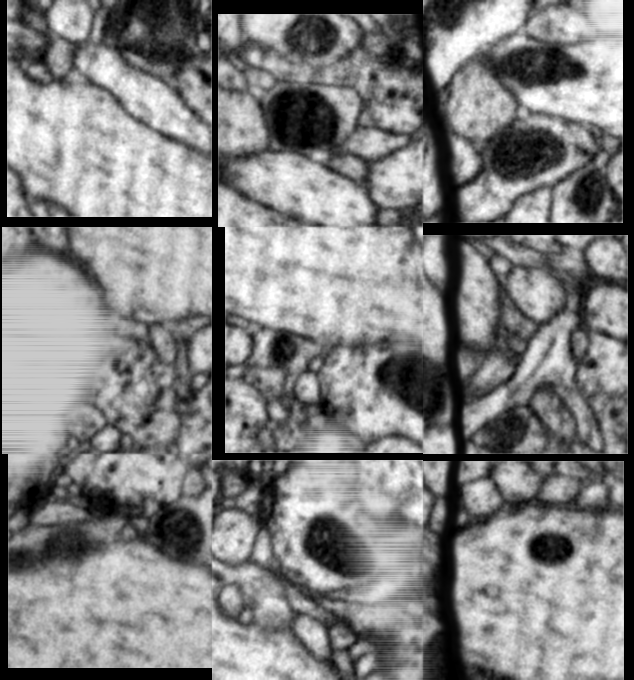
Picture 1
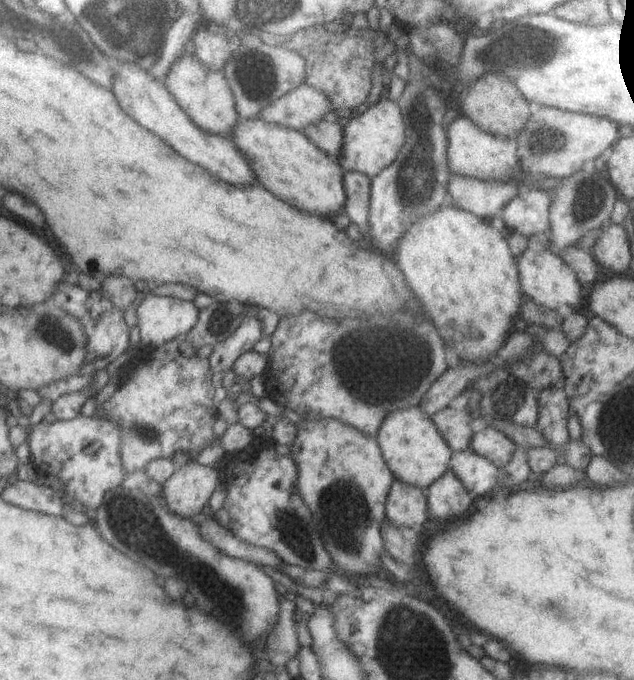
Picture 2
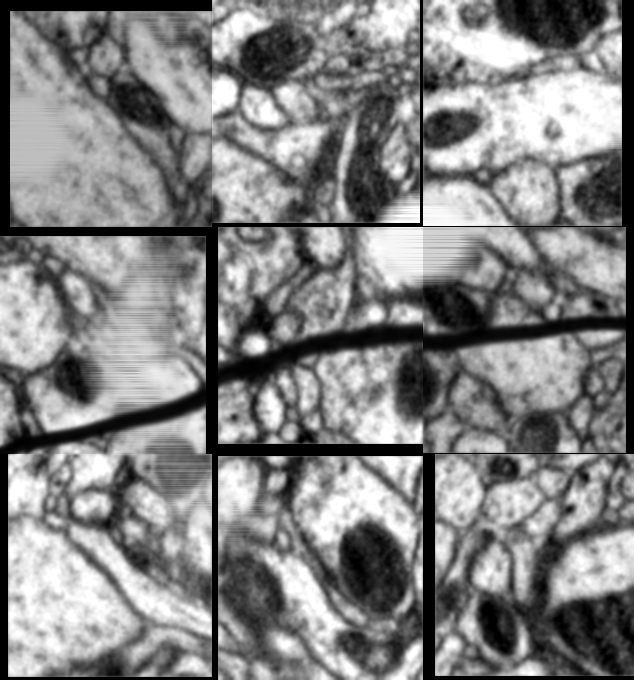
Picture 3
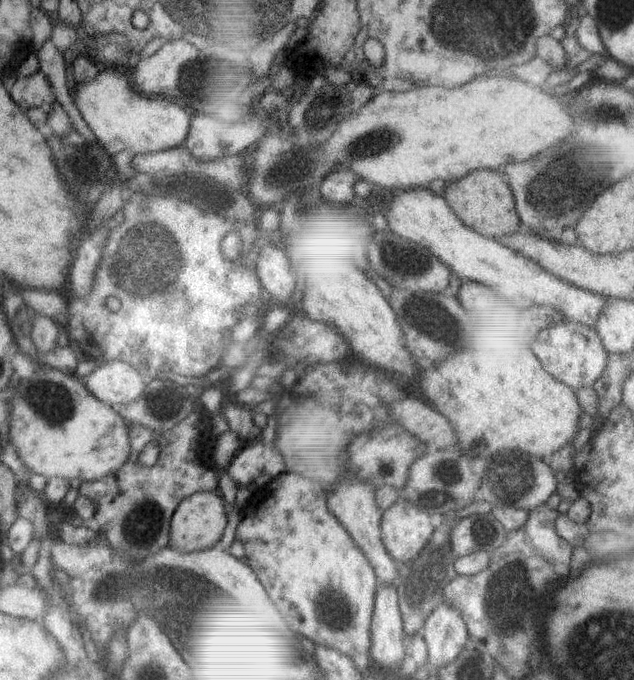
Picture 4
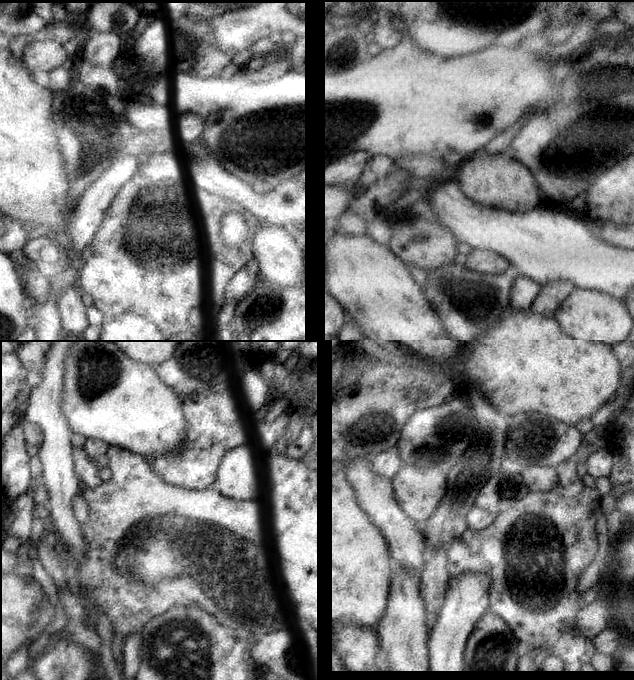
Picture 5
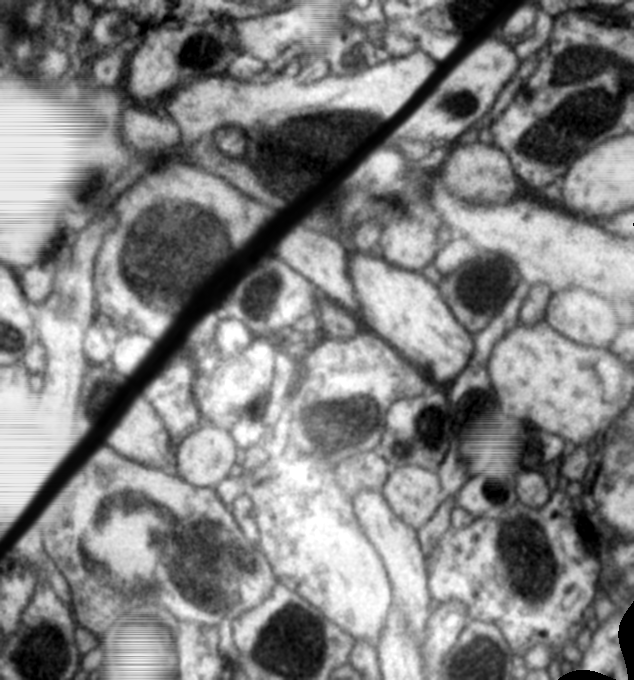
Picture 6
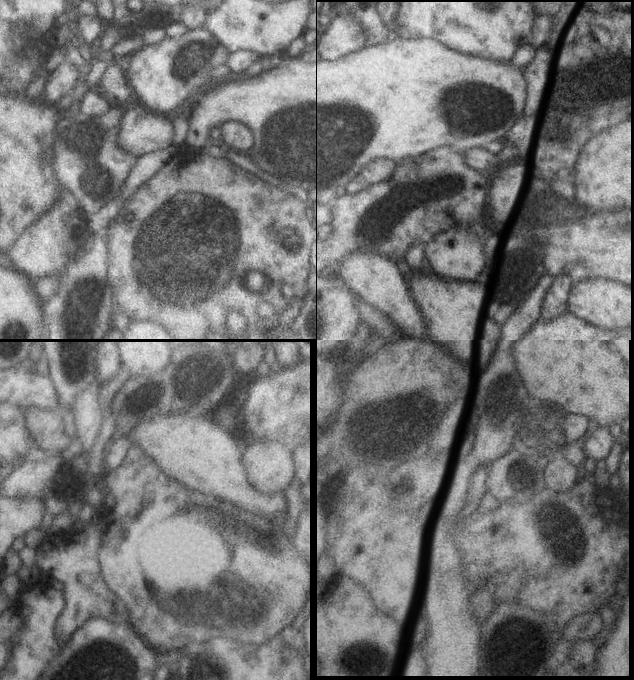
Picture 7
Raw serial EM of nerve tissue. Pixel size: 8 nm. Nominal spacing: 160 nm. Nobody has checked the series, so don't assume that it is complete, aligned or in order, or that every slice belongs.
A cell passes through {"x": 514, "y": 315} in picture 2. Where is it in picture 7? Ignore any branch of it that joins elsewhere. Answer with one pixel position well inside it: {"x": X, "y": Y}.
{"x": 606, "y": 373}

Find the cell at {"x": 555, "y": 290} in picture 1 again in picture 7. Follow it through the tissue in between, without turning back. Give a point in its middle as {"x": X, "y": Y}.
{"x": 605, "y": 304}

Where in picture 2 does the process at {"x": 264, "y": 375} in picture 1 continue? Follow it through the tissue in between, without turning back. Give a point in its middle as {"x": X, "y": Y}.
{"x": 223, "y": 355}

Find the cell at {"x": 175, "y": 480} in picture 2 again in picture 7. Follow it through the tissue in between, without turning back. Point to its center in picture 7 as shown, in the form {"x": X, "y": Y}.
{"x": 270, "y": 467}

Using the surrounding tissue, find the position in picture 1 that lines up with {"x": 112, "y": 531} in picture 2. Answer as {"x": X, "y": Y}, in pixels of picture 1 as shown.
{"x": 161, "y": 554}

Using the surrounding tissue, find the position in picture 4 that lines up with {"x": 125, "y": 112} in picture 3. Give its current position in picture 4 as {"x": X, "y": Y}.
{"x": 55, "y": 132}

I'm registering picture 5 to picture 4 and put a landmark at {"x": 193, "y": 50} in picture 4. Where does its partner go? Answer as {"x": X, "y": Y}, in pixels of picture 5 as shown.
{"x": 183, "y": 15}

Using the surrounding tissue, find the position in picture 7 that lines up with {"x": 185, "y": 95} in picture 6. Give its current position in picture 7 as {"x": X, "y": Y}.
{"x": 198, "y": 89}

